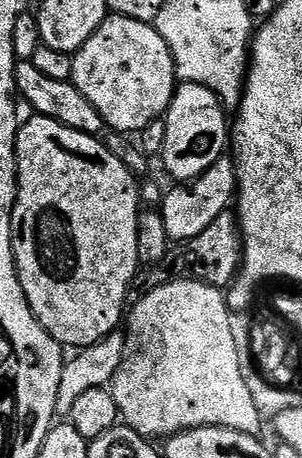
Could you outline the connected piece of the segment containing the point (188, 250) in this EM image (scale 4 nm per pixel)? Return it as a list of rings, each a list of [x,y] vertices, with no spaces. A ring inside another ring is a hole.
[[[230,210],[223,212],[202,234],[181,243],[177,250],[167,257],[163,265],[146,268],[139,273],[136,279],[139,291],[155,290],[171,279],[188,277],[210,286],[229,287],[235,281],[241,267],[242,239],[237,215]]]

